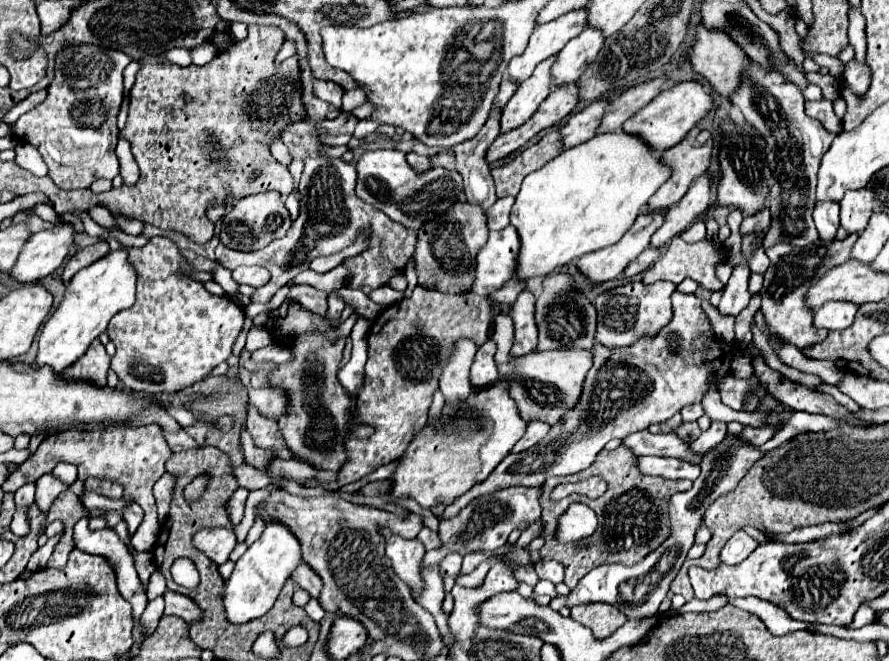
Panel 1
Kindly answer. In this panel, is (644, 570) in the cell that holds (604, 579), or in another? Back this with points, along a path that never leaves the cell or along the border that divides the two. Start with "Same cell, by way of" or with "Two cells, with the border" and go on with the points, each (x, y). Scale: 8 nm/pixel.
Same cell, by way of (624, 573)

